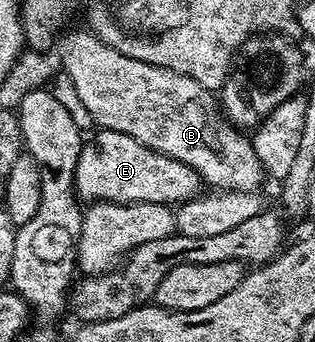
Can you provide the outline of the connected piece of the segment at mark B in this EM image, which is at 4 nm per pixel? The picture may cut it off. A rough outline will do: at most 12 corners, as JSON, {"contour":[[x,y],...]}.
{"contour":[[69,33],[62,71],[92,121],[259,192],[251,141],[212,89]]}

